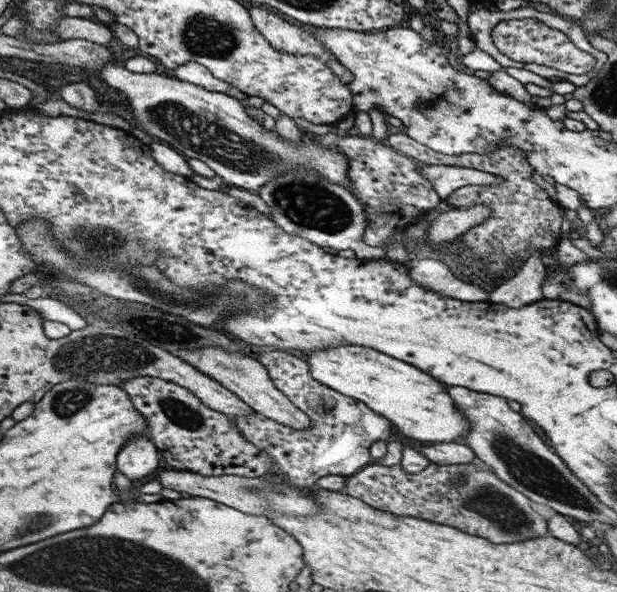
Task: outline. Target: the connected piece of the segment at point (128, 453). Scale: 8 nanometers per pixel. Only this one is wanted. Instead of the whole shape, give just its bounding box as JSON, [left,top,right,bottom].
[116,434,158,479]

